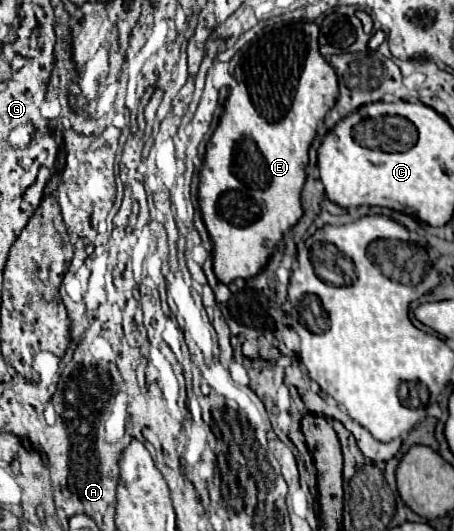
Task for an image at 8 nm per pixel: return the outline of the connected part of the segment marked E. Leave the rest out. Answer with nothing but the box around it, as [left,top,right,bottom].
[199,21,339,281]

